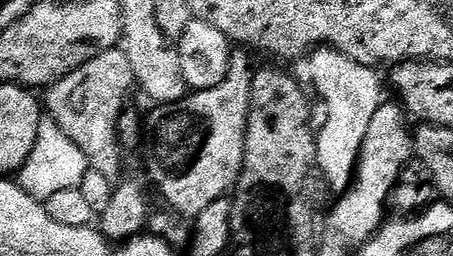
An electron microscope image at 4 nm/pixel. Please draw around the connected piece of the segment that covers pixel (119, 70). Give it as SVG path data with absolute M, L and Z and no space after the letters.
M113 50L98 54L90 62L78 66L70 74L66 74L62 79L56 81L47 89L48 104L46 100L46 112L50 115L51 123L59 124L60 128L77 146L86 154L91 171L101 172L106 177L116 178L120 172L120 152L122 145L118 135L118 121L120 115L126 110L124 104L128 100L128 91L134 88L130 62L126 62L126 54L122 50Z

